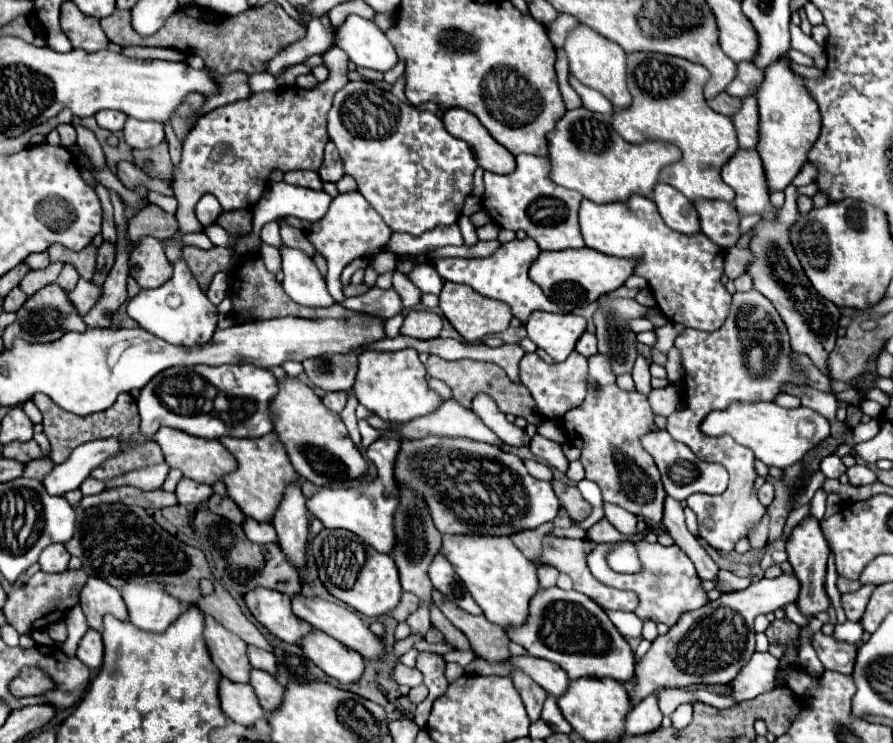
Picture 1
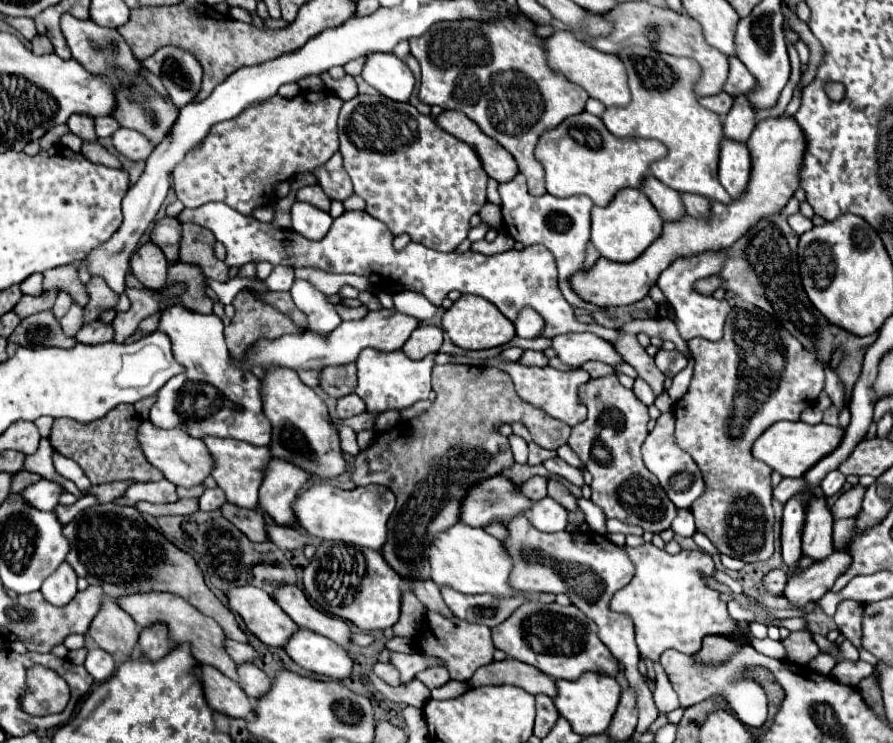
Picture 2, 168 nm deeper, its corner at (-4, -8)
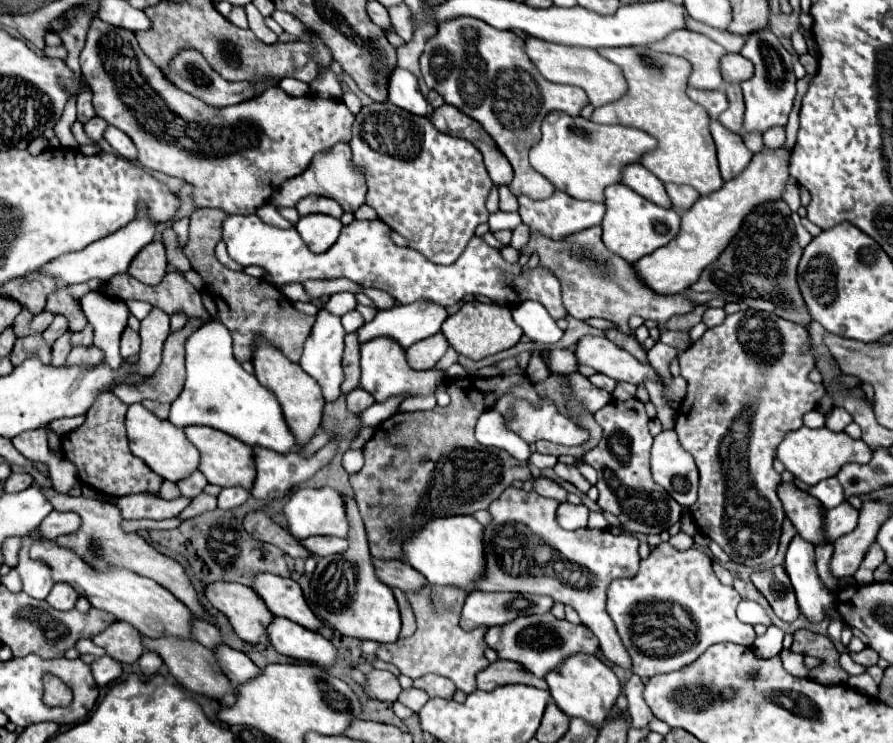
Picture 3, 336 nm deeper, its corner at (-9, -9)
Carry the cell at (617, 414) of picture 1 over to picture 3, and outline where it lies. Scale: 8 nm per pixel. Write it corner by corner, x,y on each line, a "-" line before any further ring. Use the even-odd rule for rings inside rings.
638,399
630,401
610,401
600,411
594,413
596,423
602,427
602,441
586,453
582,459
598,471
598,505
602,511
608,511
620,519
622,529
630,533
662,533
670,525
674,525
682,507
654,483
650,475
650,447
652,435
648,431
648,415
644,411
644,403

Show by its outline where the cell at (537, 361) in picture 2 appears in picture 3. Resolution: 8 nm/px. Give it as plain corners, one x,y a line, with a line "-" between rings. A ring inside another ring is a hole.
572,349
550,351
550,371
552,373
578,373
578,359

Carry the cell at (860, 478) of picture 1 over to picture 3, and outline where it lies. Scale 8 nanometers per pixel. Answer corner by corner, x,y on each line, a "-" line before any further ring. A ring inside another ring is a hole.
840,503
838,507
826,511
822,521
826,541
834,543
836,539
840,539
840,535
852,533
852,529
856,529
856,523
858,523
858,511
848,503

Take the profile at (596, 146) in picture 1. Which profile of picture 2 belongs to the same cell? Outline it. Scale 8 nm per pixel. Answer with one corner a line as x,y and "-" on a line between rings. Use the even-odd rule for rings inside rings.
581,112
563,120
555,130
545,132
539,138
535,156
545,166
549,194
557,198
585,194
595,206
607,206
619,190
639,188
647,178
651,164
667,156
667,146
659,140
617,138
603,126
601,118

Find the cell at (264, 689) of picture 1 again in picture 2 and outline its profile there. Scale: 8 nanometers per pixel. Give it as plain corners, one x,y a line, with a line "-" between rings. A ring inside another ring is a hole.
241,664
237,670
239,670
239,686
253,700
259,700
261,694
267,694
269,688
273,686
273,680
255,664

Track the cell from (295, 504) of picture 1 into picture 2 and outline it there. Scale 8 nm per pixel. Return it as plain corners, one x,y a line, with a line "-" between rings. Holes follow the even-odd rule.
273,458
269,462
259,492
259,504
275,520
275,524
295,526
297,518
291,510
291,504
299,496
307,478
309,474
291,462
281,458

